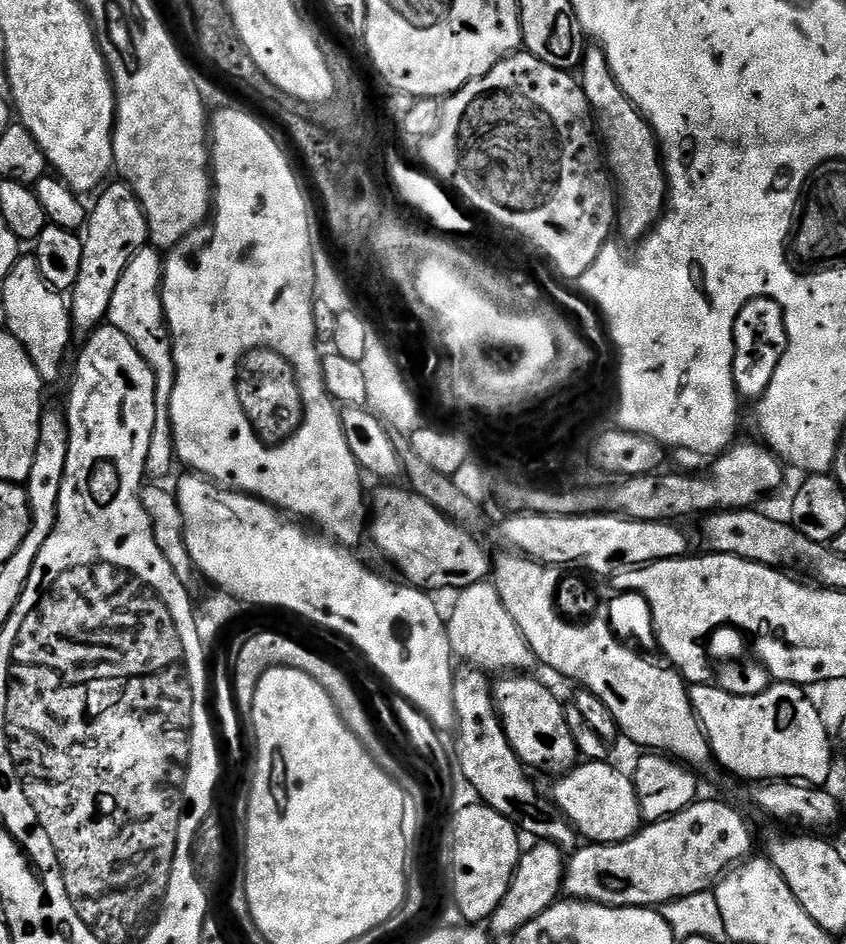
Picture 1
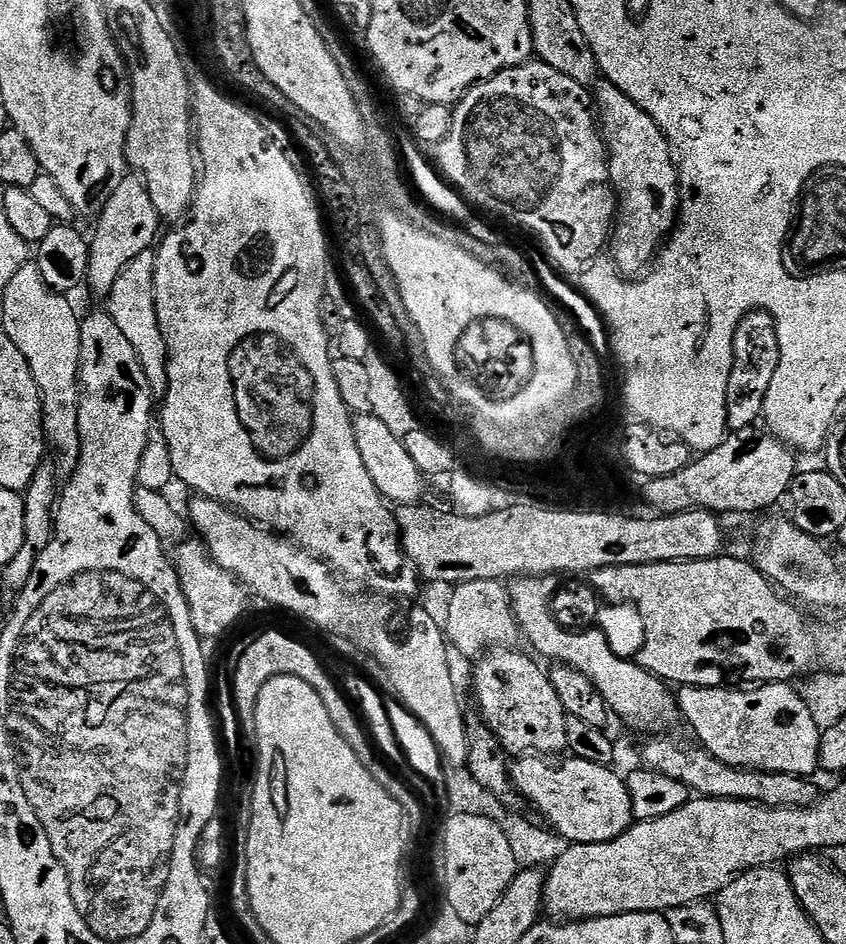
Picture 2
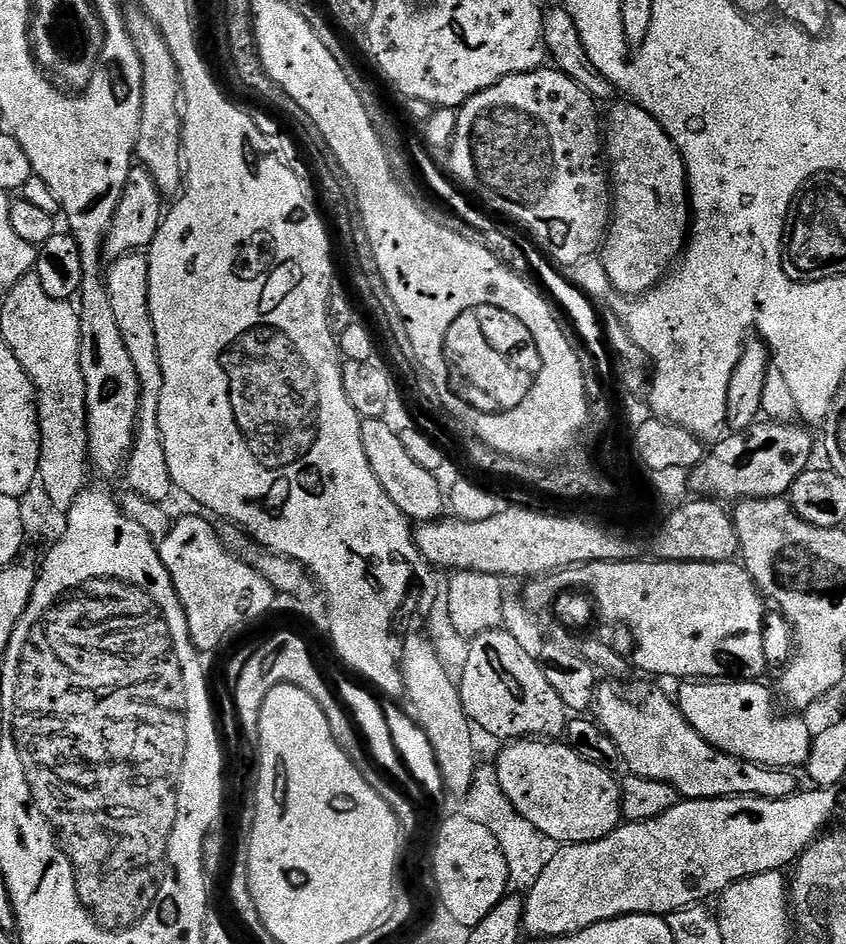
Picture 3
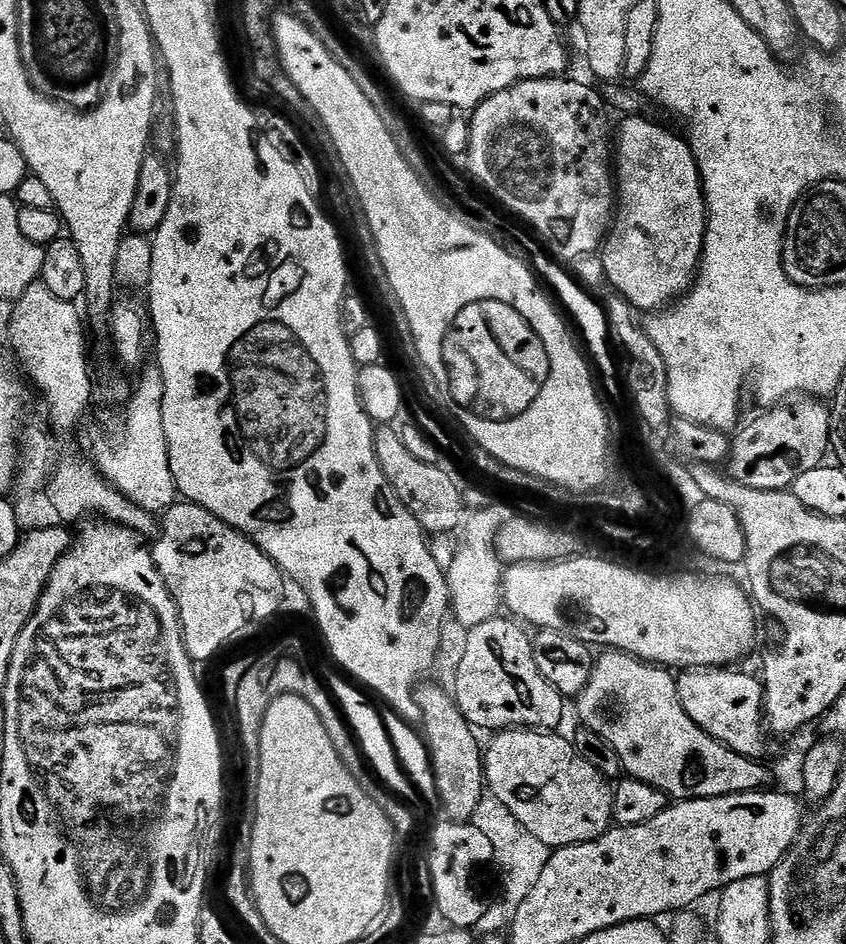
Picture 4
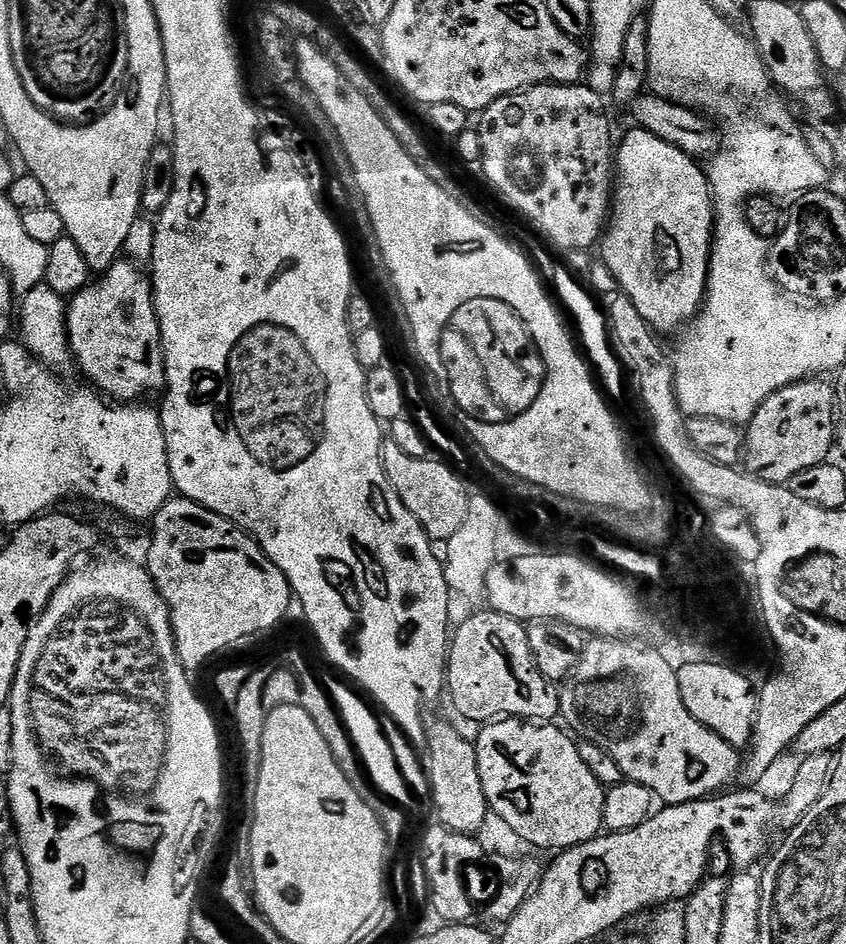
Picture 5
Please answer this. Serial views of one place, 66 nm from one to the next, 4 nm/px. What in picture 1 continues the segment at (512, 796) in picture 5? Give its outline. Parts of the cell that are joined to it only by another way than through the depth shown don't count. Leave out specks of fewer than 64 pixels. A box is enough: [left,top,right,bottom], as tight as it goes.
[550,762,642,844]

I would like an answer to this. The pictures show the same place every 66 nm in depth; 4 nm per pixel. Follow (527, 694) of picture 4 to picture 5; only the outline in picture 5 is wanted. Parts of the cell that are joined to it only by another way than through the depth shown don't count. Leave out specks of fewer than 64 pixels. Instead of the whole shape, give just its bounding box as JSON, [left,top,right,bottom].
[446,610,560,722]

